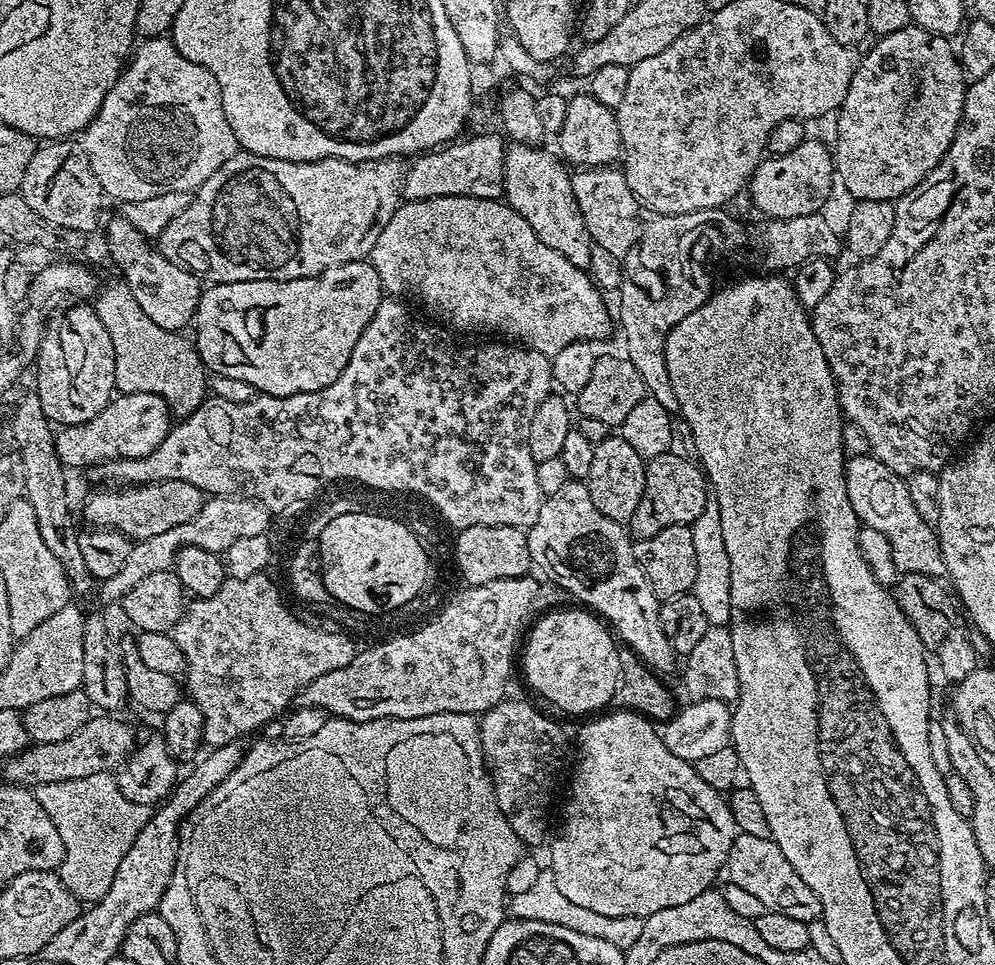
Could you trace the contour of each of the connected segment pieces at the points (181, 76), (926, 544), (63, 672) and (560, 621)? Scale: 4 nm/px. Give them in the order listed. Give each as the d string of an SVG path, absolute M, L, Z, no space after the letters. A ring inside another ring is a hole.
M167 35L150 36L143 41L144 45L135 49L134 55L131 57L130 63L125 67L124 72L118 78L118 82L110 90L110 94L106 96L102 106L95 119L84 129L82 133L82 143L86 154L90 158L90 166L94 170L94 174L98 178L98 182L102 182L105 197L112 196L119 202L129 204L130 202L142 202L146 198L158 198L158 194L170 194L171 192L195 193L201 184L205 184L215 172L223 166L228 159L236 155L238 145L236 143L236 135L228 121L228 115L224 109L224 95L220 89L220 83L216 80L214 74L196 61L191 61L176 48L176 43Z
M865 454L865 456L851 457L848 474L848 498L852 501L856 515L865 529L882 534L892 544L892 553L896 556L896 563L901 573L918 572L927 576L943 577L946 572L944 551L940 546L940 537L937 529L932 528L924 521L912 492L908 489L909 481L905 477L897 476L886 462L882 462L877 456Z
M69 604L58 610L38 627L31 629L13 649L8 663L8 704L16 711L27 710L35 702L54 698L61 694L79 691L85 676L85 634L87 615Z
M568 608L565 612L549 611L539 617L540 621L537 619L531 625L526 636L526 643L522 648L522 672L524 668L524 676L528 679L529 686L538 695L545 696L554 707L561 708L564 712L596 714L607 709L608 703L610 705L613 703L616 688L620 685L622 652L621 649L616 649L617 637L613 635L609 625L601 617L591 611L576 608Z

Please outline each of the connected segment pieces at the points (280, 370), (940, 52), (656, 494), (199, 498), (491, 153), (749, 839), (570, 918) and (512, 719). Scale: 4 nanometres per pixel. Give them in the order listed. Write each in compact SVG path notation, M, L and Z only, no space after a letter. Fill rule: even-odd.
M367 259L346 262L337 268L331 268L322 273L321 276L311 276L301 280L251 280L250 282L230 282L229 284L213 283L213 288L205 287L200 293L200 304L194 317L196 326L196 340L194 347L200 353L200 360L215 375L226 378L238 378L243 382L250 382L257 390L257 393L265 396L289 396L290 394L302 394L322 390L330 386L346 370L350 358L354 354L354 348L358 346L360 335L366 330L369 322L374 318L380 301L385 299L386 289L378 270Z
M909 26L898 30L897 32L890 33L889 36L881 36L875 41L877 44L869 50L868 54L863 55L862 61L856 69L856 76L852 80L851 90L848 92L848 97L844 100L844 107L842 109L842 115L844 115L844 148L848 151L848 188L856 195L856 198L860 200L891 200L893 202L899 201L901 198L907 197L909 193L915 189L916 185L920 184L928 173L936 169L940 165L940 161L944 159L944 155L948 152L948 147L952 145L952 140L956 136L956 132L960 129L960 117L964 115L964 93L966 91L966 73L961 65L959 55L951 48L949 37L940 36L937 32L928 32L925 28L917 28L915 26Z
M676 450L663 452L647 461L648 474L644 498L640 503L637 518L630 524L633 537L648 540L654 534L661 532L665 524L669 522L692 526L709 511L708 484L710 488L710 480L705 469L699 463L696 465L694 461L679 456L678 452Z
M191 481L188 482L158 482L157 484L142 484L139 486L120 486L115 490L104 490L108 492L95 492L93 491L91 495L89 495L83 509L82 516L86 521L89 520L92 523L92 526L111 526L113 529L119 530L125 534L127 534L133 541L140 541L148 538L153 538L156 534L163 534L166 530L171 530L174 526L181 526L183 523L188 523L191 520L195 519L195 517L199 514L200 511L203 510L204 503L206 501L205 493L201 492L200 489L195 488L192 485Z
M484 132L469 140L457 139L439 150L419 155L404 177L404 200L429 200L469 196L483 200L500 200L502 196L502 165L506 157L505 145L500 145L496 132Z
M740 832L728 855L726 876L727 872L727 879L731 883L742 886L742 890L758 897L767 911L787 914L790 918L798 918L798 922L807 924L823 917L824 907L818 894L814 894L814 890L810 890L810 886L802 882L802 874L798 874L798 870L790 866L790 858L782 854L778 842L771 836L754 838L754 834Z
M541 874L538 882L534 882L531 890L525 890L523 894L511 894L510 912L518 920L538 920L540 922L554 922L560 926L570 926L572 930L578 930L582 934L590 934L594 938L606 938L608 942L614 942L619 948L627 949L638 942L642 935L644 925L643 916L618 916L610 917L606 914L596 914L594 910L588 910L582 906L576 906L574 902L562 894L555 876Z
M505 698L483 713L480 742L490 765L500 809L520 840L532 846L542 843L548 836L556 787L568 764L568 732L534 705L512 699Z

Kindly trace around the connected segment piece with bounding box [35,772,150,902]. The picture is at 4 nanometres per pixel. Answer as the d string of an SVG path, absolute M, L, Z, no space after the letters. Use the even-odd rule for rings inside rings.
M106 772L90 774L90 778L41 784L35 794L54 826L58 826L58 834L62 834L64 860L58 869L60 881L82 902L101 900L111 890L127 851L148 825L149 805L130 802L116 785L116 776Z

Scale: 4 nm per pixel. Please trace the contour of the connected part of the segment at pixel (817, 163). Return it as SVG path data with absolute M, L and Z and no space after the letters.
M807 138L789 153L761 160L752 174L750 189L758 211L765 212L772 220L789 220L820 212L832 196L835 180L836 164L831 150L822 141Z

